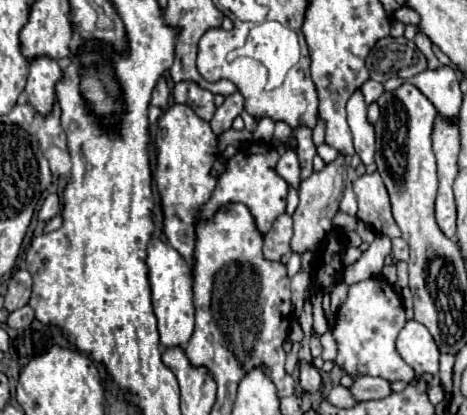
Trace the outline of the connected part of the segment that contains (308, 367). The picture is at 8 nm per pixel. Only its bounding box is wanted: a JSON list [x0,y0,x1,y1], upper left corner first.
[300,364,322,392]

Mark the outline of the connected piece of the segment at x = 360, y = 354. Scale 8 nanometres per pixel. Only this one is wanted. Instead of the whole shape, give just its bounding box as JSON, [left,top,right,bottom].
[332,278,416,382]

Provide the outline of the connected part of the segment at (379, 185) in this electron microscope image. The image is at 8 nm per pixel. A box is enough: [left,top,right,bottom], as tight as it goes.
[352,174,400,238]

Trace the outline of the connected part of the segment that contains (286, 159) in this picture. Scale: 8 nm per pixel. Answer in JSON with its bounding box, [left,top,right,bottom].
[276,148,300,190]

